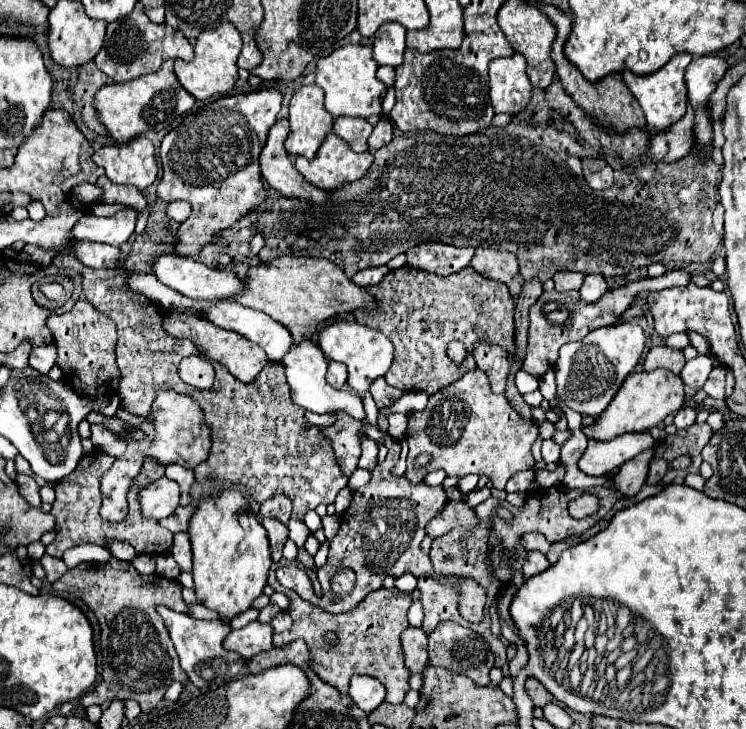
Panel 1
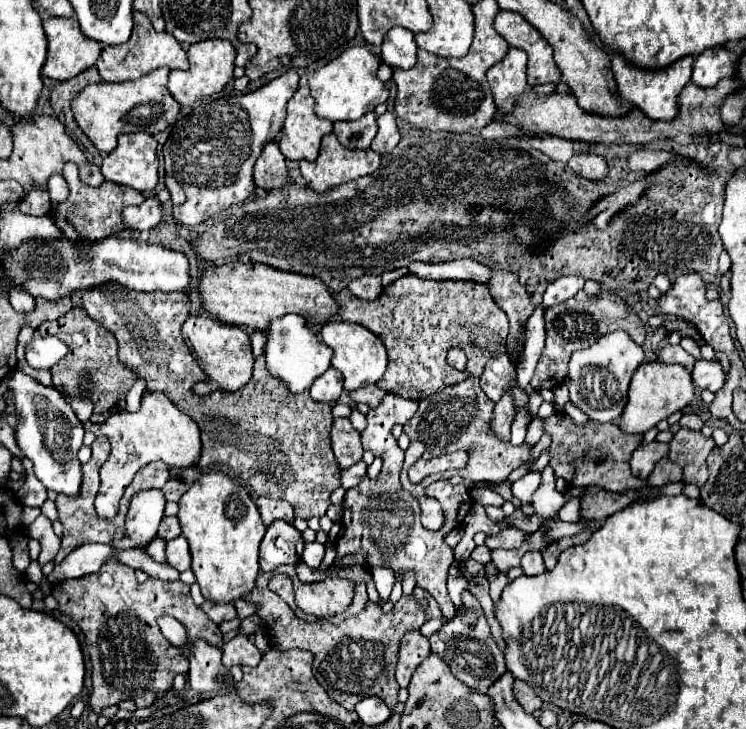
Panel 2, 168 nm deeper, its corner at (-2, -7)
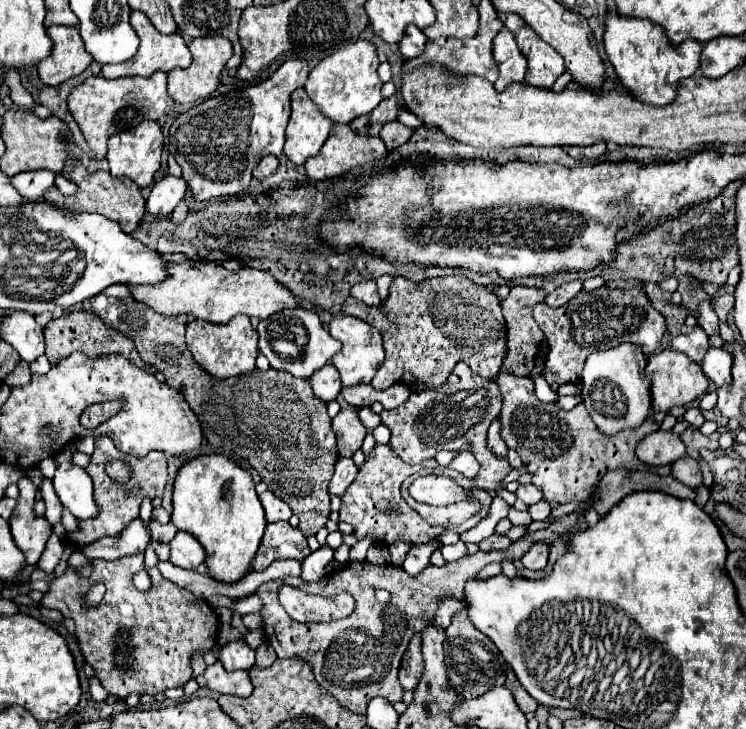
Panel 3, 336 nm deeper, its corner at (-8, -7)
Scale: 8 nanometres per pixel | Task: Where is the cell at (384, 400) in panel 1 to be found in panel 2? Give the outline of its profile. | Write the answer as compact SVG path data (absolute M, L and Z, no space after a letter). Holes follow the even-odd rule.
M362 387L362 389L358 389L358 391L352 391L350 393L350 399L354 401L354 403L366 403L366 405L370 405L370 407L378 407L378 403L384 399L384 391L380 389L380 387Z

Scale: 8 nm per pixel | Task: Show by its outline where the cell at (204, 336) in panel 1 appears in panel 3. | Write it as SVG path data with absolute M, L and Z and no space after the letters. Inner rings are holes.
M236 315L226 325L216 325L210 321L192 321L186 329L186 345L192 351L196 363L210 375L218 379L228 379L234 375L250 373L256 369L256 357L258 357L258 333L250 325L250 319L246 315Z

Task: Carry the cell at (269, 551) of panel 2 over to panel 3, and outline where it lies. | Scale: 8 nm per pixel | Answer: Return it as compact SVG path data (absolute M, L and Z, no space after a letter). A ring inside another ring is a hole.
M276 521L266 527L264 539L260 543L260 551L252 561L252 569L262 571L270 563L284 559L304 561L308 553L310 547L306 543L306 537L298 531L298 527L292 527L288 521Z

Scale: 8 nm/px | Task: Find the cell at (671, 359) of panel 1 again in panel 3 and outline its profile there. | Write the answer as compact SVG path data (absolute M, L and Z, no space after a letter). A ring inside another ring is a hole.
M696 327L690 335L676 335L672 339L672 349L688 355L694 363L700 363L704 353L710 349L708 335L704 333L702 327Z

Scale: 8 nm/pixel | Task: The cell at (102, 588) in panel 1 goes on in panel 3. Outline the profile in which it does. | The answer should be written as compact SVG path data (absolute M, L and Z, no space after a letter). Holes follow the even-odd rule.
M132 555L132 557L124 557L116 561L94 559L94 567L96 571L92 573L90 579L80 579L80 575L66 569L62 577L52 581L48 593L42 597L42 605L58 609L64 617L74 619L80 649L86 657L86 663L94 667L96 677L100 679L102 687L108 693L118 695L122 699L126 699L130 693L156 695L172 687L182 687L192 677L192 671L188 665L190 655L198 649L212 649L216 645L220 623L218 623L214 609L204 599L196 599L192 597L192 593L184 591L182 587L168 583L156 567L150 569L152 587L146 593L138 591L132 583L132 577L144 567L144 555ZM96 583L106 585L106 595L96 607L86 607L84 603L86 591L90 591Z

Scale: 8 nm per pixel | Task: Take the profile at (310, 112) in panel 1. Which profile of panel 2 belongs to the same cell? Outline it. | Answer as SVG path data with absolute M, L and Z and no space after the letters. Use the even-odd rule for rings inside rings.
M308 87L296 89L286 111L288 115L278 141L282 155L290 161L314 161L318 157L322 137L332 131L332 123L314 115L314 99Z

